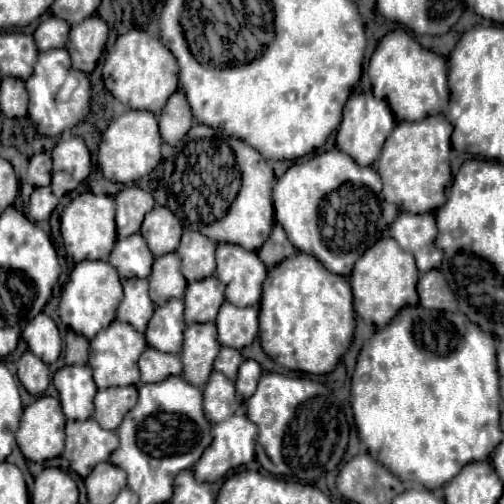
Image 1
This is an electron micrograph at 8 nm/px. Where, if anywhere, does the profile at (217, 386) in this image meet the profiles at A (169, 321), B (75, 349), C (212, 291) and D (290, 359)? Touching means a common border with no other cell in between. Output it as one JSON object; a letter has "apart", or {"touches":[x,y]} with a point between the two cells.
{"A":"apart","B":"apart","C":"apart","D":"apart"}

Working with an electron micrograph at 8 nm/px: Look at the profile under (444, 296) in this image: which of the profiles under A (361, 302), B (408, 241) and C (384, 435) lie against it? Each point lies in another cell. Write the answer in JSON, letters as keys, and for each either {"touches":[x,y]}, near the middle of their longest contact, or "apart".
{"A":{"touches":[416,290]},"B":{"touches":[429,270]},"C":{"touches":[436,309]}}

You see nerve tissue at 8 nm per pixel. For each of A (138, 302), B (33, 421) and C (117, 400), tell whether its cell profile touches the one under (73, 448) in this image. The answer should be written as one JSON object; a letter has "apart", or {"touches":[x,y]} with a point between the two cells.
{"A":"apart","B":{"touches":[65,437]},"C":{"touches":[101,426]}}

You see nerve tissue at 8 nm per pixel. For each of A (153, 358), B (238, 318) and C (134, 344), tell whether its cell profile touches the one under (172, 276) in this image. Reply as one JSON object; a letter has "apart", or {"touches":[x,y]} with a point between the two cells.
{"A":"apart","B":"apart","C":"apart"}

